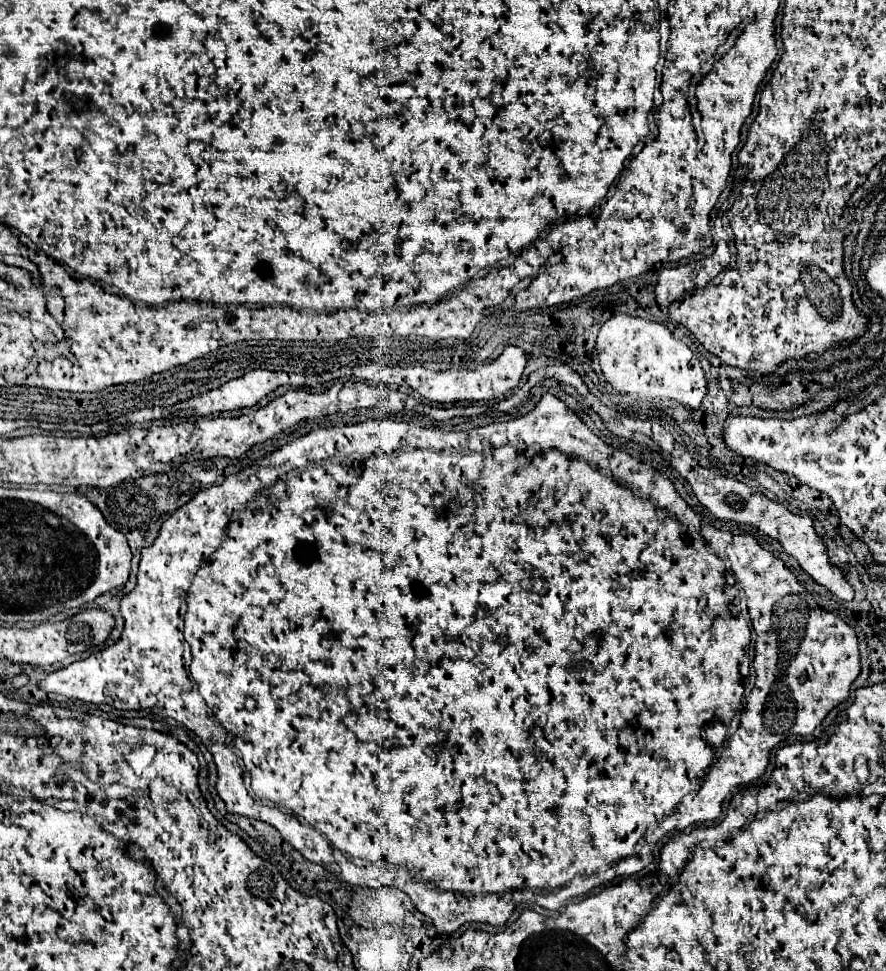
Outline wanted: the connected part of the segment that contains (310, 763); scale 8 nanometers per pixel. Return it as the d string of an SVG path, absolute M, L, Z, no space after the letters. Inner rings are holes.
M514 392L514 394L512 394L512 396L510 396L510 398L506 398L506 400L500 400L500 402L494 402L494 404L492 404L492 402L488 402L488 404L476 404L476 406L450 406L450 408L444 408L444 414L452 414L452 418L442 418L442 420L440 420L440 422L432 422L432 414L422 414L422 410L382 410L382 406L374 406L374 408L370 408L370 410L366 410L366 416L364 416L364 418L362 418L362 420L360 420L360 422L356 422L356 424L338 424L338 422L324 422L324 424L322 424L322 426L320 426L320 428L314 428L314 430L312 430L312 431L310 431L310 432L309 432L309 433L308 433L308 434L306 434L306 436L302 436L302 438L298 438L298 440L292 440L292 442L290 442L290 444L286 444L286 446L282 446L282 448L280 448L280 450L276 450L276 451L274 451L274 452L272 452L272 453L270 453L270 454L269 454L269 455L267 455L267 456L265 456L265 457L263 457L263 458L260 458L260 460L256 460L256 462L254 462L254 464L252 464L252 466L250 466L250 472L248 472L248 474L244 474L244 476L246 476L246 478L242 478L242 480L240 480L240 482L242 482L242 488L244 488L244 490L232 490L232 476L228 476L228 478L226 478L226 480L224 480L224 482L222 482L222 484L220 484L220 486L212 486L212 488L208 488L208 490L202 490L202 492L198 492L198 494L196 494L196 496L194 496L194 498L192 498L192 500L190 500L190 502L188 502L188 503L186 503L186 504L184 504L184 506L182 506L182 508L180 508L180 510L176 510L176 512L174 512L174 514L172 514L172 516L170 516L170 518L168 518L168 520L166 520L166 522L164 522L164 524L162 524L162 530L160 530L160 534L158 534L158 538L156 538L156 540L154 540L154 544L152 544L152 546L146 546L146 548L142 548L142 558L140 558L140 568L138 568L138 580L136 580L136 586L134 586L134 590L132 590L132 592L130 592L130 594L126 594L126 596L124 596L124 598L122 598L122 618L124 618L124 630L122 630L122 638L120 638L120 640L118 640L118 642L116 642L116 644L112 644L112 646L108 646L108 648L104 648L104 650L100 650L100 652L94 652L94 654L90 654L90 656L88 656L88 658L86 658L86 660L80 660L80 662L72 662L72 664L70 664L70 666L66 666L66 668L60 668L60 670L56 670L56 672L52 672L52 674L48 674L48 676L46 676L46 678L44 678L44 680L42 680L42 682L40 682L40 688L42 688L42 690L46 690L46 692L56 692L56 694L62 694L62 696L68 696L68 698L78 698L78 700L86 700L86 702L92 702L92 704L96 704L96 706L100 706L100 704L108 704L108 706L114 706L114 708L116 708L116 709L118 709L118 710L140 710L140 711L144 711L144 712L145 712L145 713L147 713L147 714L154 714L154 713L155 713L155 717L156 717L156 715L157 715L157 716L158 716L158 715L159 715L159 714L160 714L160 715L159 715L159 717L161 717L161 718L174 718L174 720L176 720L176 722L180 722L180 724L182 724L182 726L186 726L186 728L188 728L188 730L192 730L192 732L194 732L194 734L196 734L196 736L198 736L198 738L202 738L202 744L204 744L204 746L206 746L206 748L208 748L208 750L210 750L210 754L212 754L212 758L214 758L214 764L216 764L216 770L218 770L218 778L216 778L216 792L218 792L218 796L220 796L220 798L222 798L222 800L224 800L224 802L226 802L226 810L228 810L228 812L230 812L230 814L240 814L240 816L248 816L248 818L254 818L254 820L262 820L262 822L266 822L266 824L272 824L272 826L274 826L274 828L276 828L276 830L278 830L278 832L280 832L280 834L282 834L282 838L286 838L286 842L290 842L290 844L292 844L292 846L294 846L294 848L296 848L296 850L300 850L300 852L302 852L302 854L304 854L304 858L306 858L306 860L310 860L310 862L314 862L314 864L320 864L320 866L324 866L324 868L326 868L326 870L328 870L328 872L332 872L332 874L336 874L336 876L338 876L338 878L340 878L340 880L344 880L344 882L348 882L348 884L354 884L354 886L362 886L362 888L380 888L380 887L394 887L394 888L400 888L400 890L404 890L404 892L406 892L406 894L408 894L408 896L410 896L410 900L412 900L412 902L414 902L414 906L416 906L416 908L418 908L418 910L420 910L420 912L422 912L422 914L426 914L426 916L428 916L428 918L432 918L432 922L434 922L434 926L436 926L436 930L438 930L438 932L442 932L442 934L452 934L452 932L458 932L458 930L460 930L460 928L462 928L462 926L464 926L464 924L468 924L468 922L494 922L494 920L496 920L496 922L494 922L494 926L502 926L502 924L504 924L504 922L506 922L506 918L508 918L508 916L506 916L506 904L514 904L514 906L516 906L516 904L520 904L520 905L518 905L518 906L517 906L517 907L516 907L516 908L515 908L515 909L514 909L514 911L513 911L513 913L512 913L512 915L511 915L511 916L510 916L510 918L509 918L509 919L508 919L508 922L507 922L507 923L509 923L509 924L508 924L508 925L507 925L507 923L506 923L506 925L505 925L505 928L503 928L503 930L505 930L505 929L506 929L506 927L507 927L507 926L510 926L510 924L512 924L512 922L514 922L514 920L516 920L516 919L517 919L517 918L518 918L518 916L520 916L520 914L521 914L521 913L522 913L522 911L523 911L523 910L524 910L524 909L525 909L525 908L528 908L528 909L530 909L530 910L534 910L534 909L533 909L533 907L530 907L530 906L528 906L528 905L526 905L526 904L522 904L522 902L530 902L530 904L532 904L532 902L534 902L534 904L538 904L538 906L542 906L542 908L546 908L546 910L545 910L545 909L544 909L544 911L546 911L546 913L548 913L548 915L547 915L547 916L546 916L546 918L558 918L558 916L560 916L560 914L562 914L562 912L563 912L563 911L564 911L564 909L565 909L565 907L566 907L566 906L567 906L567 905L568 905L568 904L569 904L569 903L574 903L574 902L579 902L579 901L581 901L581 900L583 900L583 899L584 899L584 898L586 898L586 897L587 897L587 896L592 896L592 895L594 895L594 894L598 894L598 893L600 893L600 892L601 892L601 891L602 891L602 890L604 890L604 888L607 888L607 887L608 887L608 886L610 886L610 885L613 885L613 884L611 884L611 882L610 882L610 880L613 880L613 879L612 879L612 878L614 878L614 876L627 876L627 877L631 877L631 876L629 876L629 875L633 875L633 874L636 874L636 873L638 873L638 872L639 872L639 871L641 871L641 870L642 870L642 869L644 869L644 868L645 868L645 867L646 867L646 866L648 866L648 865L649 865L649 864L650 864L650 862L652 862L652 860L654 860L654 858L653 858L653 853L652 853L652 844L650 844L650 842L658 842L658 840L660 840L660 838L664 838L664 836L666 836L666 834L670 834L670 832L672 832L672 831L683 831L683 830L684 830L684 829L685 829L685 828L686 828L686 827L688 827L688 826L690 826L690 825L693 825L693 824L694 824L694 822L710 822L710 820L716 820L716 818L718 818L718 816L720 816L720 814L722 814L722 806L721 806L721 804L722 804L722 800L724 800L724 798L726 798L726 794L728 794L728 792L730 792L730 790L732 790L732 786L738 786L738 784L746 784L746 782L752 782L752 780L756 780L756 778L760 778L760 776L762 776L762 774L764 774L764 772L766 772L766 766L768 766L768 758L770 758L770 752L772 752L772 748L776 748L776 746L778 746L778 744L780 744L780 742L784 742L784 740L786 740L786 738L788 738L788 736L808 736L808 734L812 734L812 732L814 732L814 728L816 728L816 726L818 726L818 724L820 724L820 722L822 722L822 720L824 720L824 716L826 716L826 714L828 714L828 712L830 712L830 710L832 710L832 708L834 708L834 706L836 706L836 704L840 704L840 702L844 702L844 700L846 700L846 698L849 698L849 690L850 690L850 686L851 686L851 684L852 684L852 683L853 683L853 681L854 681L854 680L855 680L855 679L856 679L856 678L857 678L857 676L858 676L858 674L860 674L860 654L858 654L858 642L856 642L856 634L854 634L854 630L852 630L852 628L850 628L850 626L848 626L848 624L846 624L846 622L844 622L844 620L842 620L842 618L838 618L838 616L834 616L834 614L830 614L830 612L826 612L826 610L822 610L822 608L820 608L820 606L818 606L818 604L816 604L816 602L814 602L814 598L812 598L812 596L810 596L810 594L808 594L808 592L806 592L806 590L804 590L804 588L802 588L802 586L800 586L800 584L798 584L798 580L796 580L796 576L794 576L794 574L792 574L792 572L790 572L790 570L788 570L788 568L786 568L786 566L784 566L784 562L782 562L782 560L778 560L778 558L776 558L776 556L774 556L774 554L772 554L772 552L769 552L769 551L768 551L768 550L766 550L766 548L762 548L762 546L760 546L760 542L758 542L758 540L756 540L756 538L754 538L754 536L752 536L752 534L732 534L732 532L744 532L744 524L740 524L740 522L734 522L734 520L720 520L720 518L714 518L714 516L708 516L708 518L706 518L706 523L705 523L705 522L704 522L704 521L703 521L703 520L702 520L702 518L701 518L701 517L700 517L700 515L698 515L698 514L697 514L697 513L696 513L696 512L695 512L695 511L694 511L694 510L693 510L693 509L692 509L692 508L690 508L690 506L688 506L688 504L686 504L686 502L684 502L684 500L682 500L682 498L680 498L680 496L678 496L678 492L676 492L676 490L674 490L674 484L672 484L672 482L670 482L670 480L668 480L668 478L666 478L666 476L664 476L664 474L660 474L660 472L656 472L656 470L654 470L654 468L652 468L652 466L648 466L648 464L642 464L642 462L638 462L638 460L634 460L634 458L632 458L632 456L628 456L628 454L626 454L626 452L622 452L622 450L616 450L616 448L613 448L613 447L612 447L612 446L610 446L610 445L608 445L608 444L606 444L606 443L605 443L605 442L603 442L603 441L602 441L602 440L601 440L601 439L600 439L600 438L599 438L599 437L598 437L598 436L596 436L596 435L595 435L595 434L594 434L594 433L593 433L593 432L592 432L592 431L591 431L591 430L590 430L590 429L589 429L589 428L588 428L588 427L587 427L587 426L586 426L586 425L585 425L585 424L584 424L584 423L583 423L583 422L582 422L582 420L580 420L580 418L578 418L578 416L576 416L576 414L574 414L574 412L572 412L572 410L568 410L568 408L566 408L566 404L564 404L564 402L562 402L562 400L558 400L558 398L556 398L556 396L552 396L552 394L544 394L544 396L542 396L542 400L540 400L540 402L538 402L538 404L536 404L536 408L534 408L534 410L532 410L532 412L528 412L528 414L524 414L524 415L522 415L522 416L520 416L520 404L516 404L516 392ZM462 408L466 408L466 420L464 420L464 428L460 428L460 430L454 430L454 422L460 422L460 414L462 414L462 412L458 412L458 410L462 410ZM476 414L498 414L498 420L496 420L496 422L494 422L494 424L482 424L482 426L474 426L474 428L472 428L472 430L470 430L470 422L472 422L472 418L474 418L474 422L478 422L478 420L476 420ZM236 748L238 748L238 750L240 750L240 752L242 752L242 760L244 760L244 766L246 766L246 768L248 768L248 772L250 772L250 776L252 776L252 784L250 784L250 783L249 783L249 781L247 781L247 779L246 779L246 777L245 777L245 776L244 776L244 769L243 769L243 767L242 767L242 766L240 766L240 758L238 758L238 752L236 752ZM642 838L644 838L644 840L646 840L646 842L644 842L644 844L640 844L640 840L642 840Z

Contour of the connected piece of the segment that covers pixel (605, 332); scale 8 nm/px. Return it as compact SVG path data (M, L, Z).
M612 316L602 324L594 354L600 360L606 382L620 394L634 400L668 398L688 408L700 408L706 394L706 378L696 352L676 338L664 324L636 316Z

